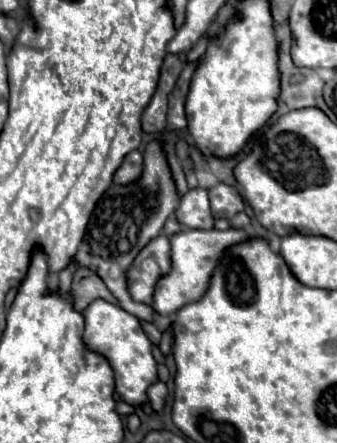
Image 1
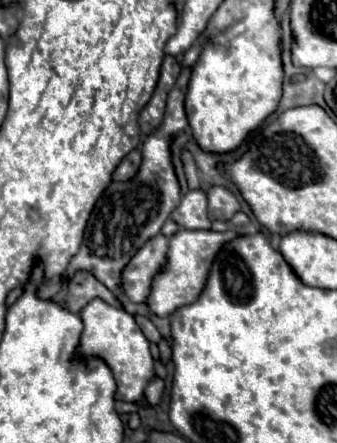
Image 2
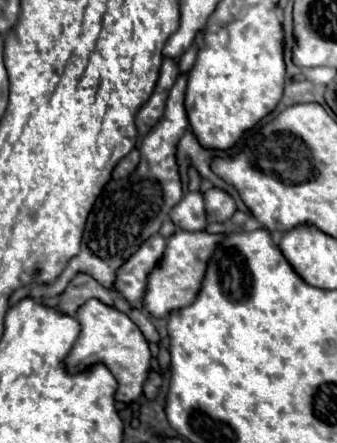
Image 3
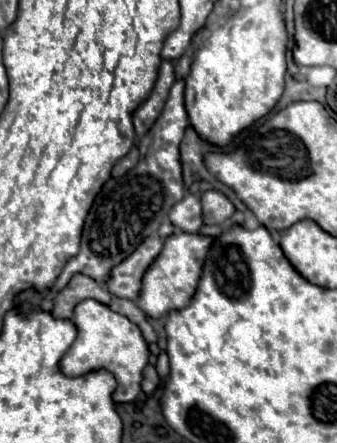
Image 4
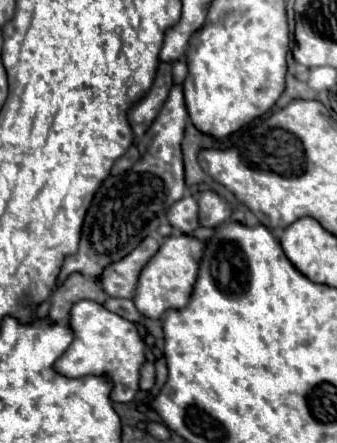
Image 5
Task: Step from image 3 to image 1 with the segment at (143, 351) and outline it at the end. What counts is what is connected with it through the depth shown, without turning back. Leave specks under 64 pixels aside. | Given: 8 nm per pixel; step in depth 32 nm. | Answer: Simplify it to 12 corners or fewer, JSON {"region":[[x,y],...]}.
{"region":[[106,300],[82,312],[82,336],[116,376],[116,398],[144,404],[158,380],[138,318]]}

